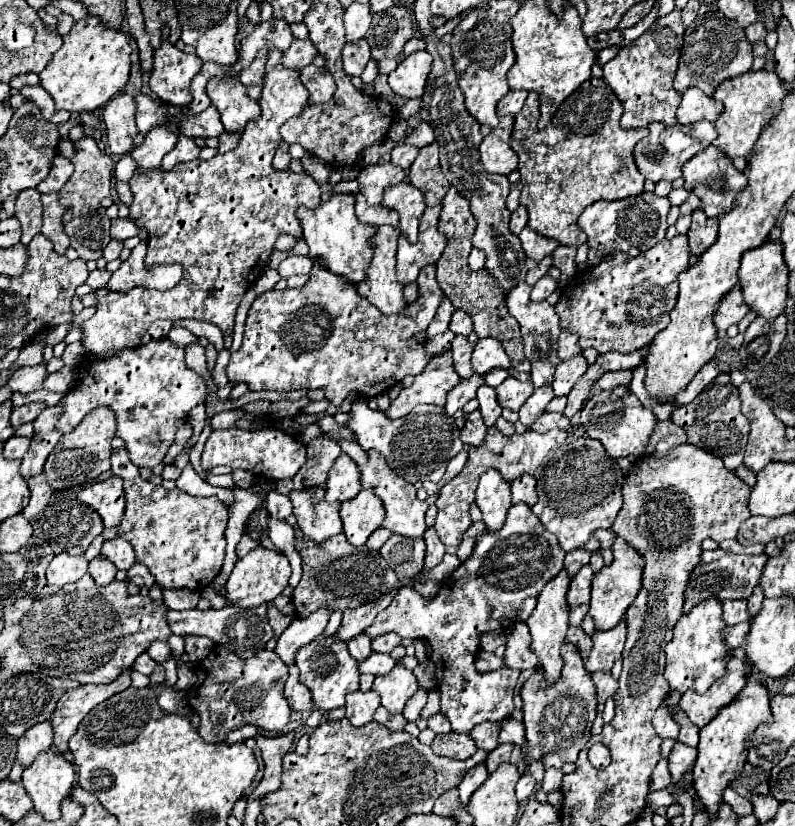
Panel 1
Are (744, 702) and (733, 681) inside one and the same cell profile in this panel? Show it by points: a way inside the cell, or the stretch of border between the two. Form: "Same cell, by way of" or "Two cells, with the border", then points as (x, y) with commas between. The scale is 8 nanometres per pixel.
Two cells, with the border (710, 722), (721, 709), (724, 709), (724, 706), (729, 706), (734, 701), (734, 698), (738, 696), (740, 690), (746, 685), (747, 675), (751, 671)

